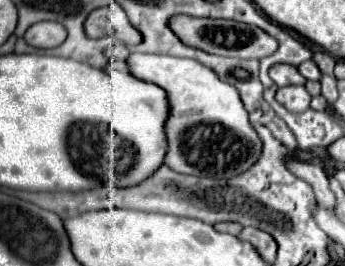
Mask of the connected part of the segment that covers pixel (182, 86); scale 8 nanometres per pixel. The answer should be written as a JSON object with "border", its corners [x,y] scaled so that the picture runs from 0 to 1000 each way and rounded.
{"border":[[[420,199],[374,207],[368,244],[380,282],[397,297],[438,305],[484,342],[496,417],[478,462],[490,515],[478,613],[501,643],[530,658],[670,673],[745,613],[762,530],[722,462],[687,335],[641,305],[617,259],[571,237],[565,222]]]}

